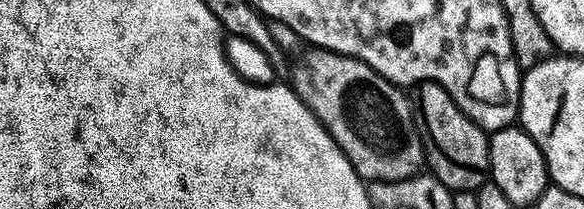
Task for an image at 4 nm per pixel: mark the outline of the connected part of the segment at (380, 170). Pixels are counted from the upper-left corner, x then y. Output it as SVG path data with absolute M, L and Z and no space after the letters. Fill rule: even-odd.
M312 48L310 52L302 58L303 65L294 66L293 88L341 147L357 175L367 183L404 181L416 176L424 168L425 154L408 94L355 57L330 53L328 49Z

